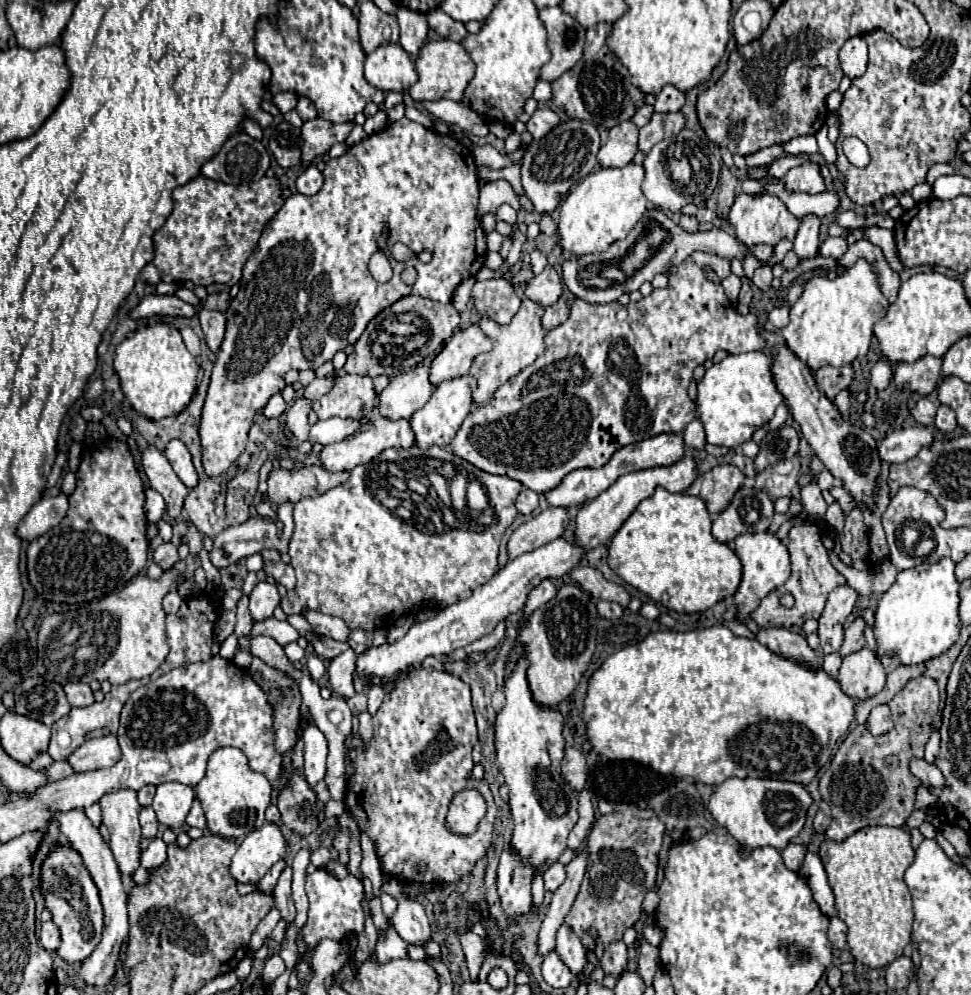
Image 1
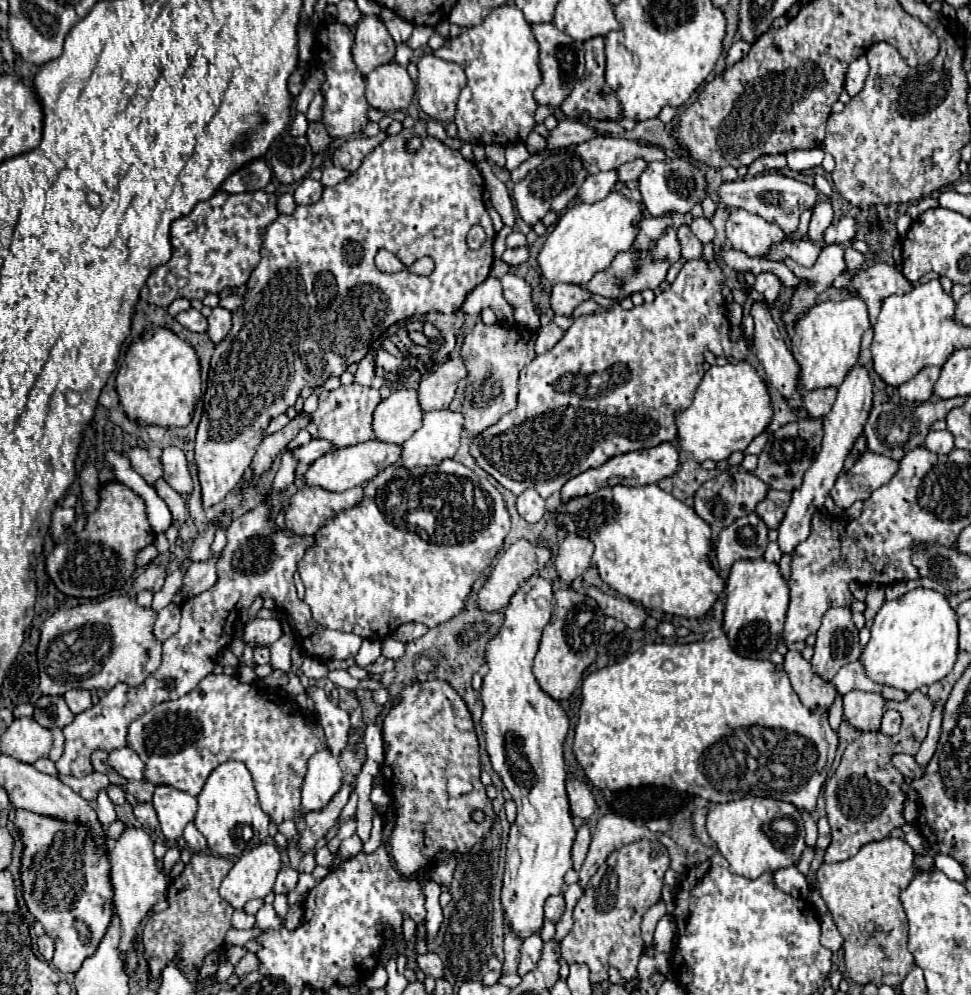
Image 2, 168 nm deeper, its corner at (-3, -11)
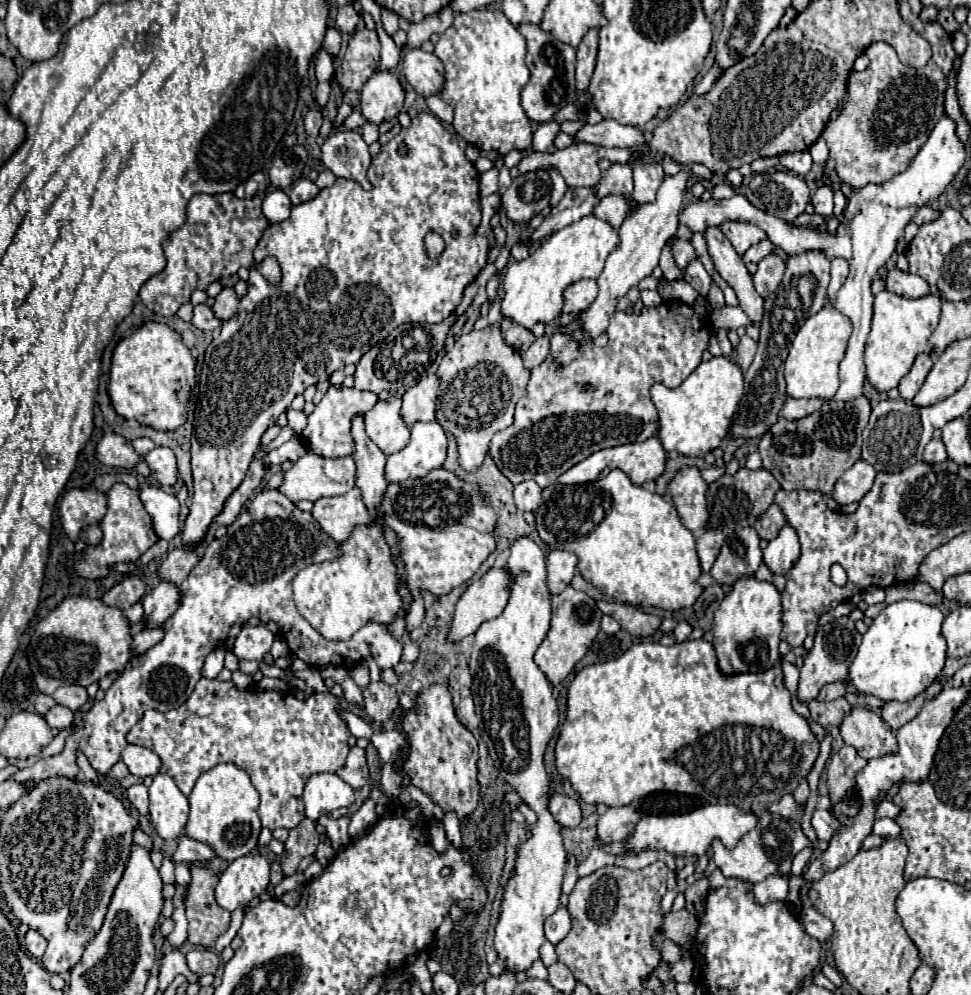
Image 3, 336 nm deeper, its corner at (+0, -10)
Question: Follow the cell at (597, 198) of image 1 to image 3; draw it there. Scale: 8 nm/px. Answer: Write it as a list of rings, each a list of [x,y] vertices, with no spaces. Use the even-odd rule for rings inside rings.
[[[595,214],[583,216],[579,222],[553,232],[527,260],[515,262],[507,268],[503,278],[505,294],[501,300],[501,314],[525,328],[531,328],[535,322],[555,320],[563,308],[563,288],[581,278],[597,280],[603,272],[607,256],[617,246],[619,232],[607,220],[601,220]]]

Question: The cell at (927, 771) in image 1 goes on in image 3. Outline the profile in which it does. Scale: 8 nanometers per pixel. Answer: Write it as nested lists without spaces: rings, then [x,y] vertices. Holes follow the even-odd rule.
[[[853,706],[839,729],[845,744],[855,746],[857,752],[867,760],[897,754],[895,734],[883,724],[881,716],[869,708]]]

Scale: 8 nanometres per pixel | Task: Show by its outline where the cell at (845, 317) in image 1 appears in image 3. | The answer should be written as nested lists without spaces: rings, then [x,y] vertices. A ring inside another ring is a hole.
[[[823,306],[811,316],[797,332],[789,356],[785,360],[785,382],[787,394],[793,398],[833,398],[839,388],[837,368],[845,356],[847,342],[851,336],[851,320],[841,314],[835,306]]]

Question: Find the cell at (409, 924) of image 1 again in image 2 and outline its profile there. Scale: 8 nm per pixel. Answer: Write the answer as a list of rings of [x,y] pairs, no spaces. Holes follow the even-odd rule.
[[[436,953],[420,955],[416,961],[418,961],[418,967],[420,967],[426,975],[430,975],[430,977],[434,977],[434,979],[442,979],[442,977],[444,977],[444,965],[442,965],[442,961],[438,959]]]

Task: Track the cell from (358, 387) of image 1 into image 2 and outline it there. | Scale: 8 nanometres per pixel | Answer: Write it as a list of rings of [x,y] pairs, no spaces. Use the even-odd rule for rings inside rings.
[[[352,383],[348,387],[342,385],[336,391],[322,391],[318,409],[312,415],[312,421],[318,425],[318,437],[330,441],[334,449],[370,441],[372,439],[372,413],[380,401],[382,399],[376,389],[362,387],[358,383]]]

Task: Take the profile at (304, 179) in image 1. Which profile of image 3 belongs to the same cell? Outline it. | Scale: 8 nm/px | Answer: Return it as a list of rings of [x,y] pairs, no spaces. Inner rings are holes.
[[[301,178],[301,180],[297,180],[297,182],[291,186],[289,198],[291,198],[291,204],[303,204],[303,202],[315,198],[317,194],[319,194],[317,184],[311,182],[311,180],[307,180],[307,178]]]

